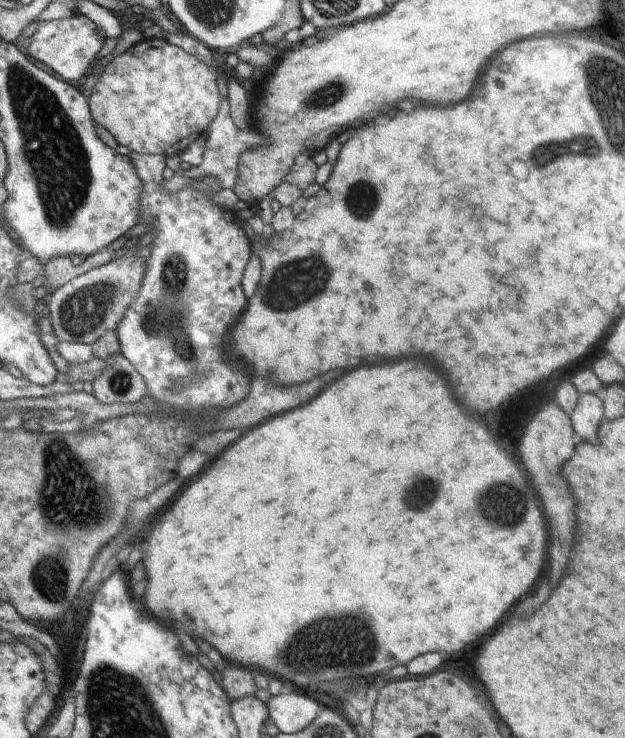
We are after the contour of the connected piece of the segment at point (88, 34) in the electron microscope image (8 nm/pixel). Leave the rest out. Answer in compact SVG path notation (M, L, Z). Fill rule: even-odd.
M78 14L64 20L54 20L41 23L36 34L31 38L32 43L28 49L31 57L36 58L43 65L47 65L53 72L60 74L67 82L78 82L90 74L104 50L107 36L100 37L100 26L83 14Z

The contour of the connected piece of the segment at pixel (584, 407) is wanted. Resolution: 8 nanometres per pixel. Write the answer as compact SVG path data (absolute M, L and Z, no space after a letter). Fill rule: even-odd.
M580 394L576 408L569 415L573 432L577 440L586 440L596 444L596 430L605 420L603 400L596 394Z

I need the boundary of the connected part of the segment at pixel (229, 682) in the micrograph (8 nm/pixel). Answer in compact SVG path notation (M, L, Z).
M228 662L223 673L222 686L228 692L232 701L242 700L246 696L256 696L258 686L256 686L256 680L254 680L254 670L236 662Z

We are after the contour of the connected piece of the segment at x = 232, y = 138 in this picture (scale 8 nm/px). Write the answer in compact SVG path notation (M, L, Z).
M224 97L219 118L211 127L204 164L195 171L195 174L204 178L218 178L222 189L236 188L240 182L242 154L251 149L250 145L238 140L240 130L232 115L231 101Z

